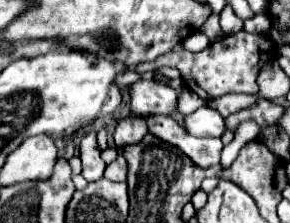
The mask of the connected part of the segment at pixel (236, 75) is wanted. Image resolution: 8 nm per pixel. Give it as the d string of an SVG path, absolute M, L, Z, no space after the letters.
M239 31L235 35L229 35L217 43L211 43L207 49L199 53L189 53L185 49L181 51L171 51L167 55L161 55L155 61L145 61L143 65L137 65L137 73L147 73L147 71L157 71L159 67L177 67L187 81L189 89L197 93L203 101L217 99L227 93L259 93L257 89L257 75L261 69L261 55L263 53L273 53L273 41L267 39L267 35L261 33L249 33L249 31Z

